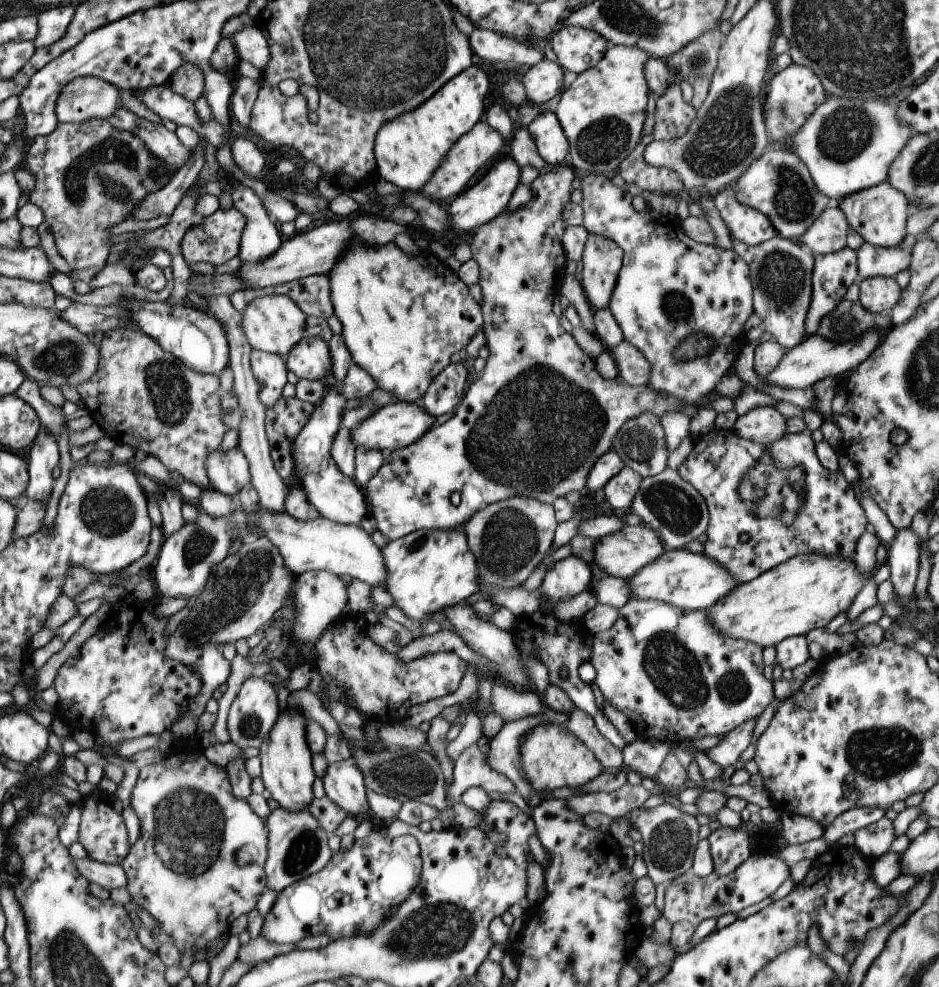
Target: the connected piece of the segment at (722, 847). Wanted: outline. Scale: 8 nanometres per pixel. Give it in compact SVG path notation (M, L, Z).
M720 827L708 836L715 874L728 876L751 856L748 833L737 827Z

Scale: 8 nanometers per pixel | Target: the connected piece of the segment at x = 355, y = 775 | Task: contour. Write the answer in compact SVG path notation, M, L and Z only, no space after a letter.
M352 757L329 764L321 779L325 794L341 806L348 817L354 818L370 810L364 776Z

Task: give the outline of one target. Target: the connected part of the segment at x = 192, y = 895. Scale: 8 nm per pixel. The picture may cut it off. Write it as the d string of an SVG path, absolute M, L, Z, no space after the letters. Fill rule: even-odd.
M203 751L184 758L182 764L177 768L166 768L159 761L158 763L142 767L139 770L136 784L132 788L132 794L130 794L130 806L136 812L136 816L140 821L140 838L136 840L134 846L131 846L130 852L121 864L127 878L125 889L132 896L132 900L138 906L144 908L146 912L149 912L154 920L158 922L160 930L166 932L166 934L173 938L174 945L176 945L180 953L186 952L187 950L208 948L208 945L214 942L215 939L218 939L226 931L230 930L235 918L240 918L240 915L247 914L255 908L259 896L266 890L267 876L264 863L268 858L269 834L268 824L266 824L267 820L254 813L250 805L246 802L246 799L239 799L234 796L226 770L218 768L218 766L208 761ZM240 848L248 848L250 854L252 854L252 860L246 864L246 870L244 870L244 866L240 866L236 862L236 850L240 850Z

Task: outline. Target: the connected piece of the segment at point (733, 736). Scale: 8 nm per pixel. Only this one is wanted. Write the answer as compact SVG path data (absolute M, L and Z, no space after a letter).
M750 718L746 722L742 722L740 726L731 730L728 734L724 735L722 741L716 746L705 750L706 756L718 764L720 768L728 768L736 764L740 760L740 755L750 742L752 742L752 734L754 726L756 725L756 718Z

